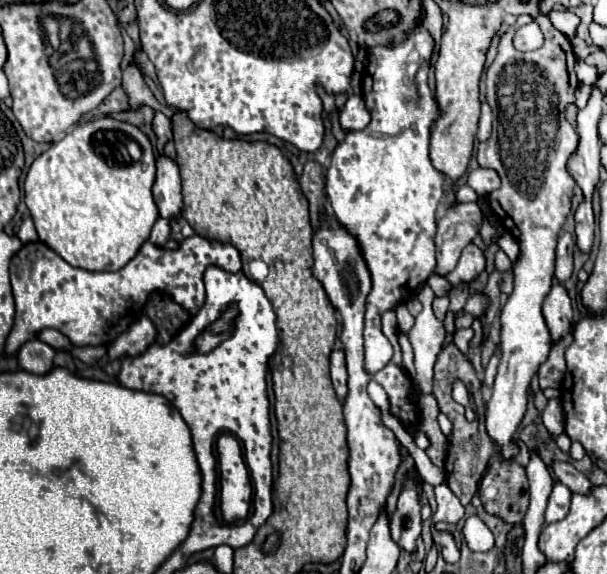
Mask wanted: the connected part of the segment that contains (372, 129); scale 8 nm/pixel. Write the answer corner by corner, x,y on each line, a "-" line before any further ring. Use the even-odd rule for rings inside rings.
416,24
404,38
404,42
396,44
396,46
374,46
368,50
368,66
364,70
364,82
362,82
362,98
364,98
364,104
370,112
370,124
364,128
364,130
358,130
358,132
348,132
344,142
340,142
332,154
332,164
326,172
326,192
330,196
330,202
332,202
332,208
334,208
334,214
338,218
338,222
344,222
344,226
348,226
348,230
352,230
352,234
356,234
356,240
360,242
360,248
364,250
364,260
368,262
368,268
370,268
370,274
372,274
372,292
368,294
368,300
366,300
366,311
364,316
364,370
368,374
374,374
378,372
380,368
384,368
388,362
390,362
393,356
393,348
388,341
388,338
382,334
382,326
380,326
380,318
386,310
394,308
398,302
402,300
410,300
416,290
428,280
428,276
434,272
434,266
436,266
436,246
434,246
434,234
436,234
436,208
438,208
438,202
442,200
444,196
444,184
446,184
446,176
436,170
430,162
430,156
428,156
428,146
430,146
430,128
432,128
432,122
440,116
440,108
432,96
432,90
428,88
428,66
430,66
430,56
432,56
432,50
434,50
434,38
430,36
430,32
422,26
422,24

